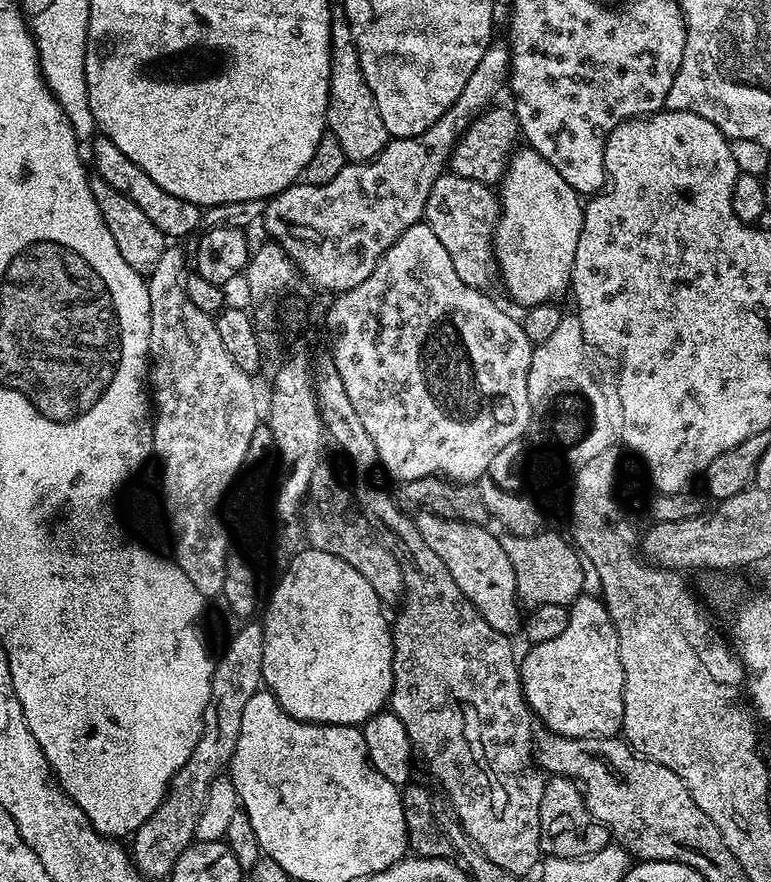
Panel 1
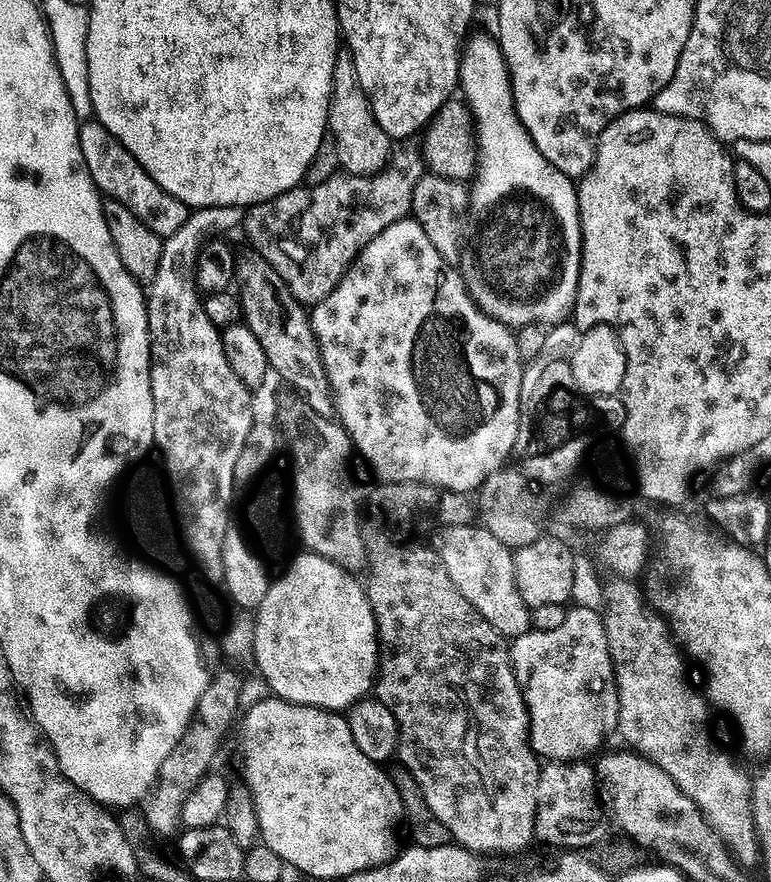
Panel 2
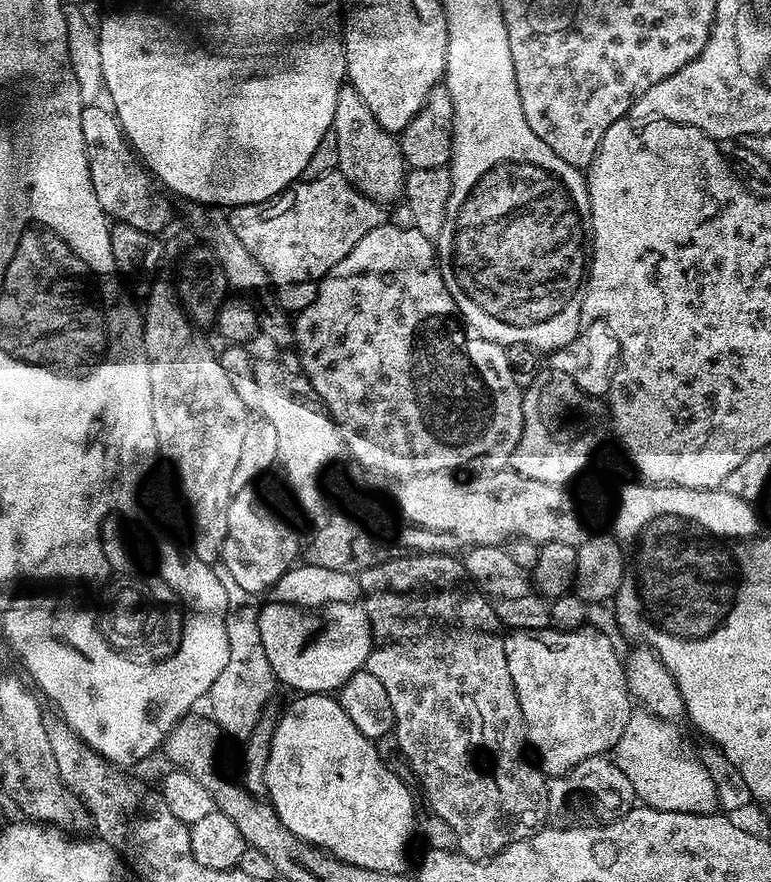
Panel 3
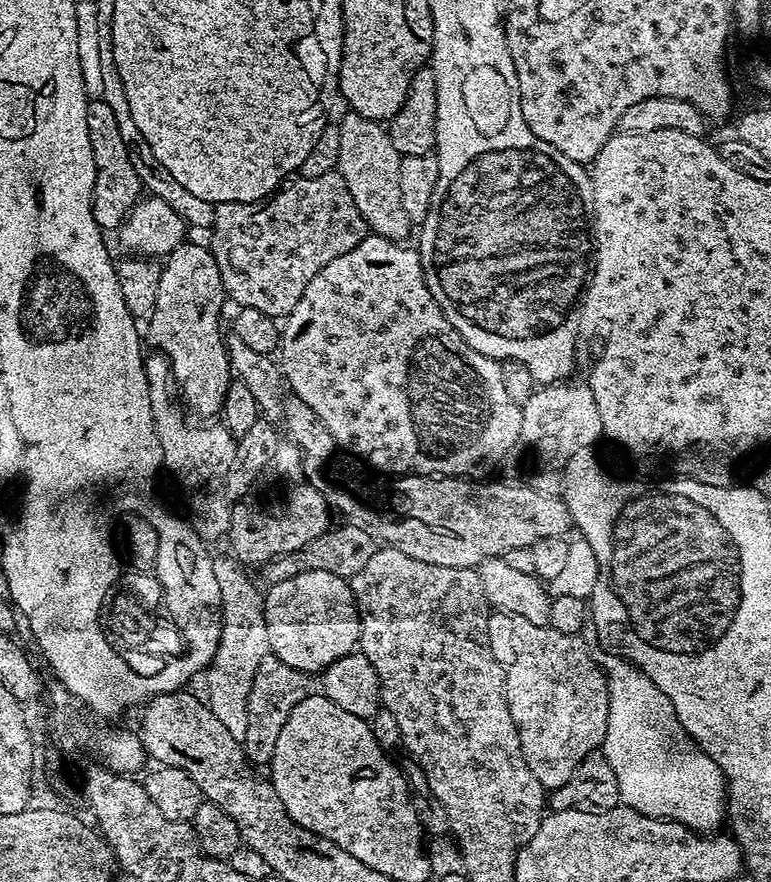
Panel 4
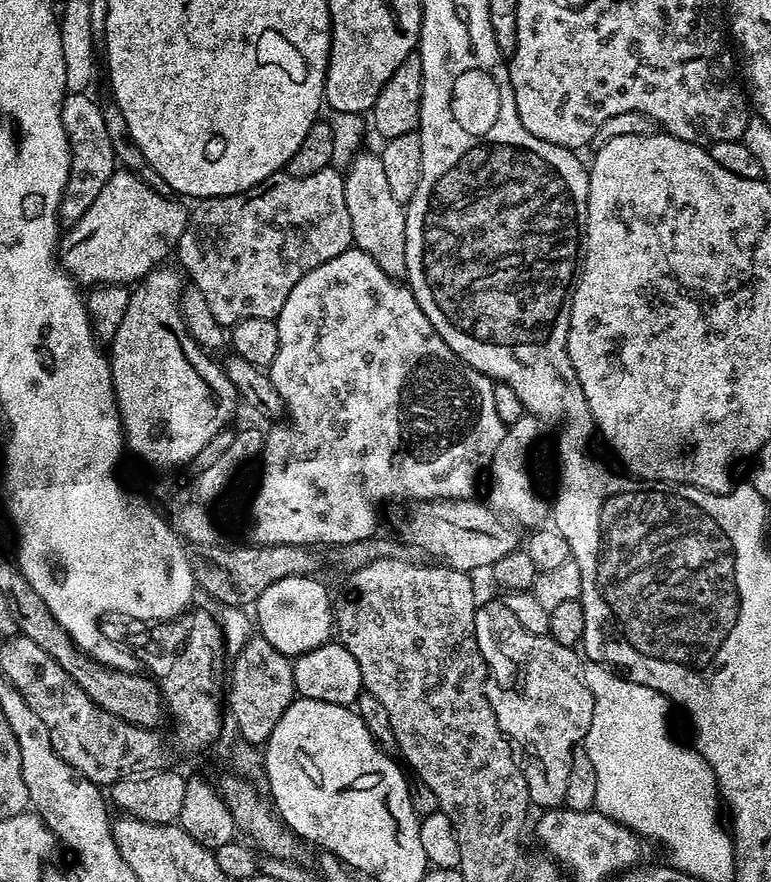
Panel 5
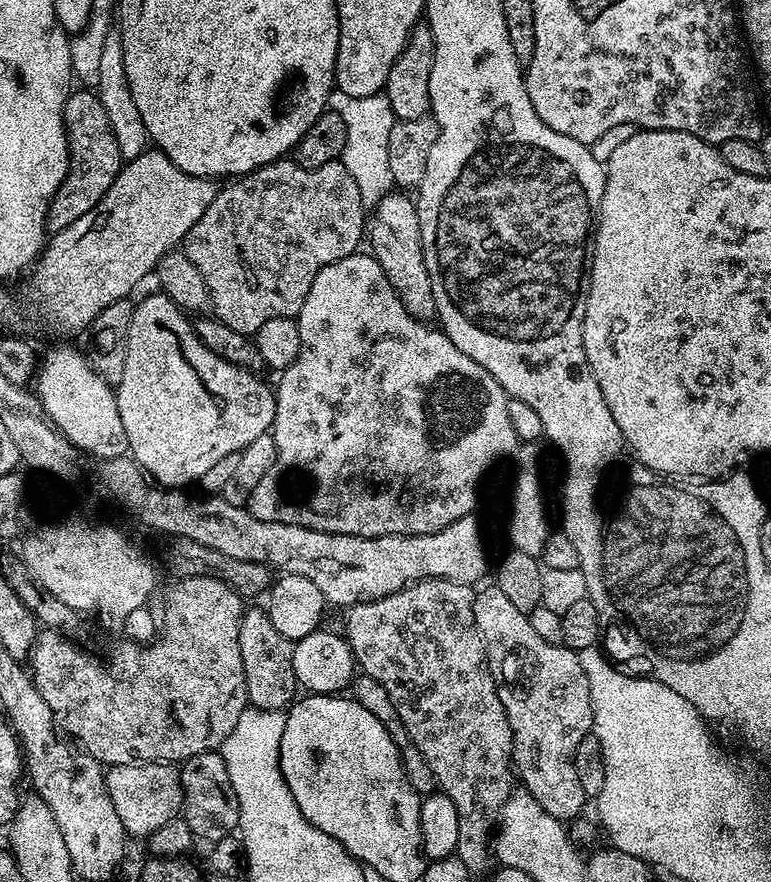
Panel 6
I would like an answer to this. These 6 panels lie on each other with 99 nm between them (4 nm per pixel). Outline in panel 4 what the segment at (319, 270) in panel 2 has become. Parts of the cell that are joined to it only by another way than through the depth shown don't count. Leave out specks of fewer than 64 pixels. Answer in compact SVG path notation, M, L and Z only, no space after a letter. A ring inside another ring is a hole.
M335 171L322 174L322 178L300 176L289 179L263 200L215 205L210 251L216 259L220 280L231 303L233 300L240 308L262 310L262 314L267 316L284 318L294 310L294 306L298 306L314 274L318 274L322 266L330 266L334 258L350 254L350 250L354 250L354 246L358 246L369 232L358 206L354 206L354 198L350 198L350 190L346 190L346 182L339 171Z

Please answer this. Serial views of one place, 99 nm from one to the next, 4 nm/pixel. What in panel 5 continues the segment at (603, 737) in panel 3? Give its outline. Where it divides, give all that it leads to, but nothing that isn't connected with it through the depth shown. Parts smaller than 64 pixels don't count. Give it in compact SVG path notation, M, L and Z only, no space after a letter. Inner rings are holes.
M499 599L479 605L474 618L478 650L488 663L488 701L498 718L498 726L514 745L520 768L524 771L528 798L540 810L559 808L567 798L570 786L572 755L583 745L594 718L596 697L588 688L582 675L582 660L576 648L562 646L551 635L530 634L522 622Z

